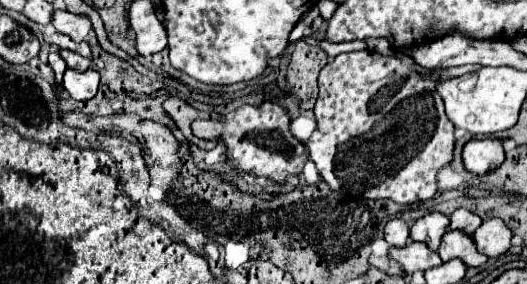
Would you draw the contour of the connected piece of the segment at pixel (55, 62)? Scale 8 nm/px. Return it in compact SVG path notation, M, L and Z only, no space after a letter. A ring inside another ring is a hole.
M51 50L51 52L49 52L49 66L51 66L53 72L55 72L57 84L61 84L63 74L65 74L65 70L67 70L67 64L65 64L65 60L61 58L61 54L59 54L57 50Z

